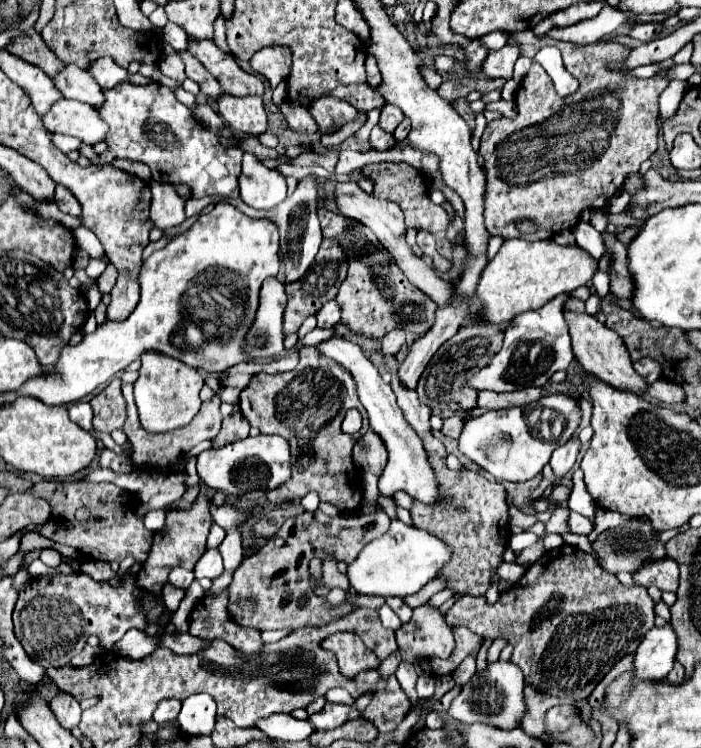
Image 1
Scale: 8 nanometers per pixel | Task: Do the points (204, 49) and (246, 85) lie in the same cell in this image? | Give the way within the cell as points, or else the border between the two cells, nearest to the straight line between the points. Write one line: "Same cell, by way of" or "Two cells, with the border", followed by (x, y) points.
Same cell, by way of (213, 59), (213, 67)

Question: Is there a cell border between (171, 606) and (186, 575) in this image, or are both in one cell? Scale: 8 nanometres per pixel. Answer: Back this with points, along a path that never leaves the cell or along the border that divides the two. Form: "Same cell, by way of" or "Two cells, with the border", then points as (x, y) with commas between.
Two cells, with the border (168, 581), (171, 582), (171, 584), (173, 584), (173, 586), (176, 586), (177, 588), (184, 588), (185, 590), (187, 590)

